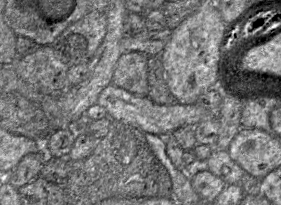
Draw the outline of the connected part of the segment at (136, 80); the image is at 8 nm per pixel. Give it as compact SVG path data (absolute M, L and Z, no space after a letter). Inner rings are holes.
M123 52L119 57L112 84L135 95L148 96L148 59L140 52Z

